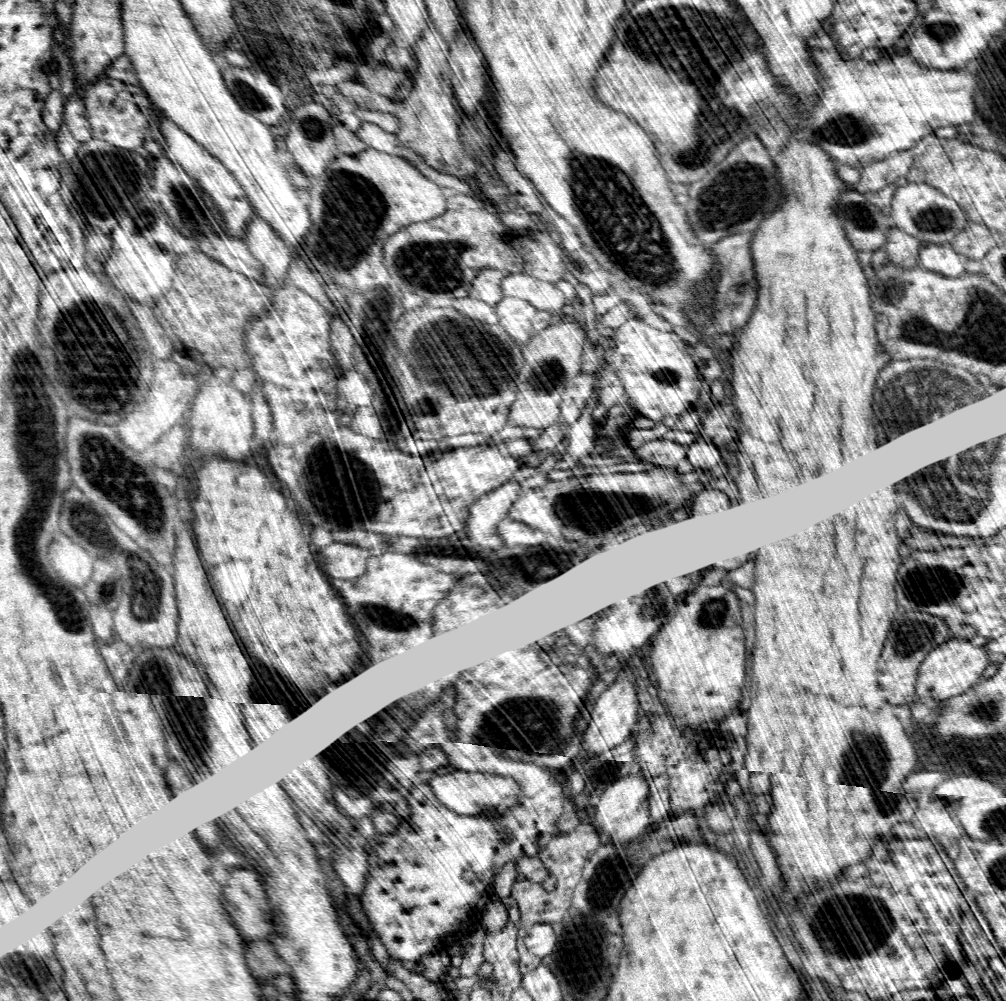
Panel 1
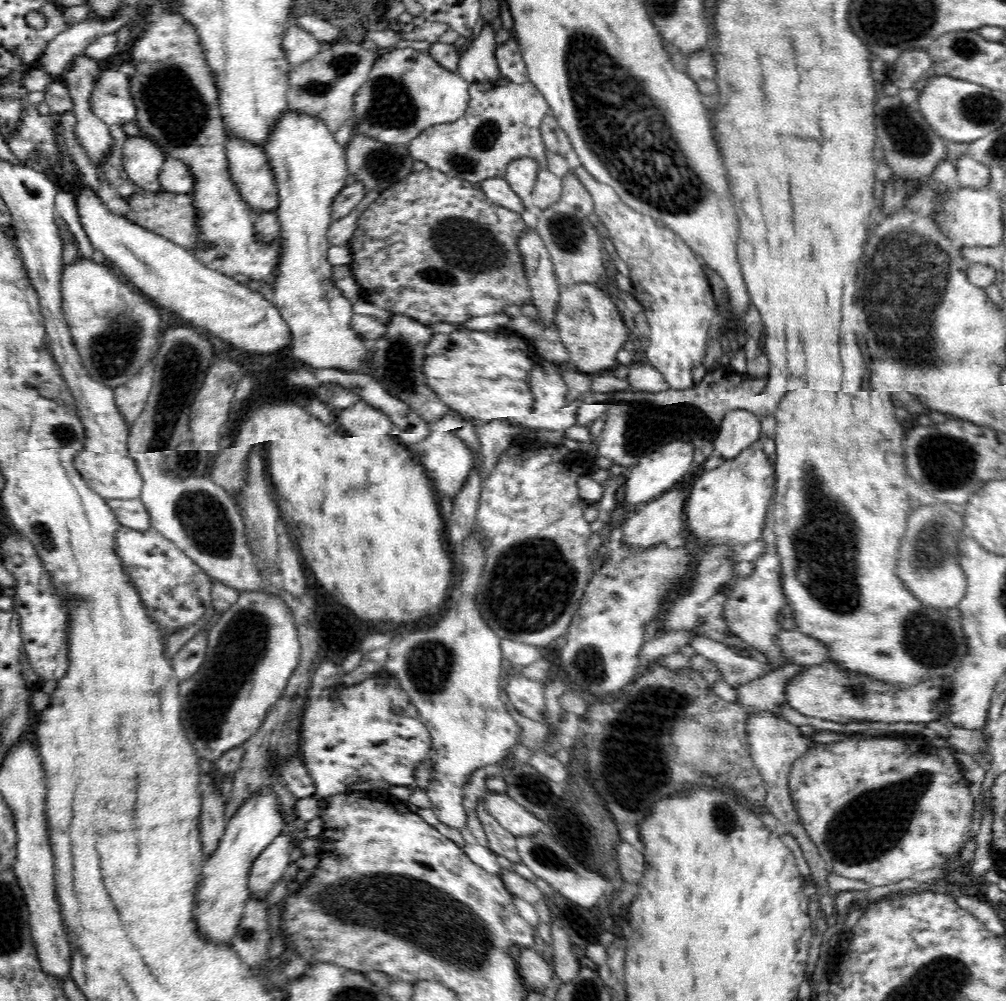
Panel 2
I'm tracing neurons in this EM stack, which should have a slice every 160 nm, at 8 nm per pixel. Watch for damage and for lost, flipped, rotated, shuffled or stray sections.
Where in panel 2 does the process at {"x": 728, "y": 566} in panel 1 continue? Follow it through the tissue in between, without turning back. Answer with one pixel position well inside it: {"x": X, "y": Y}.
{"x": 737, "y": 432}

